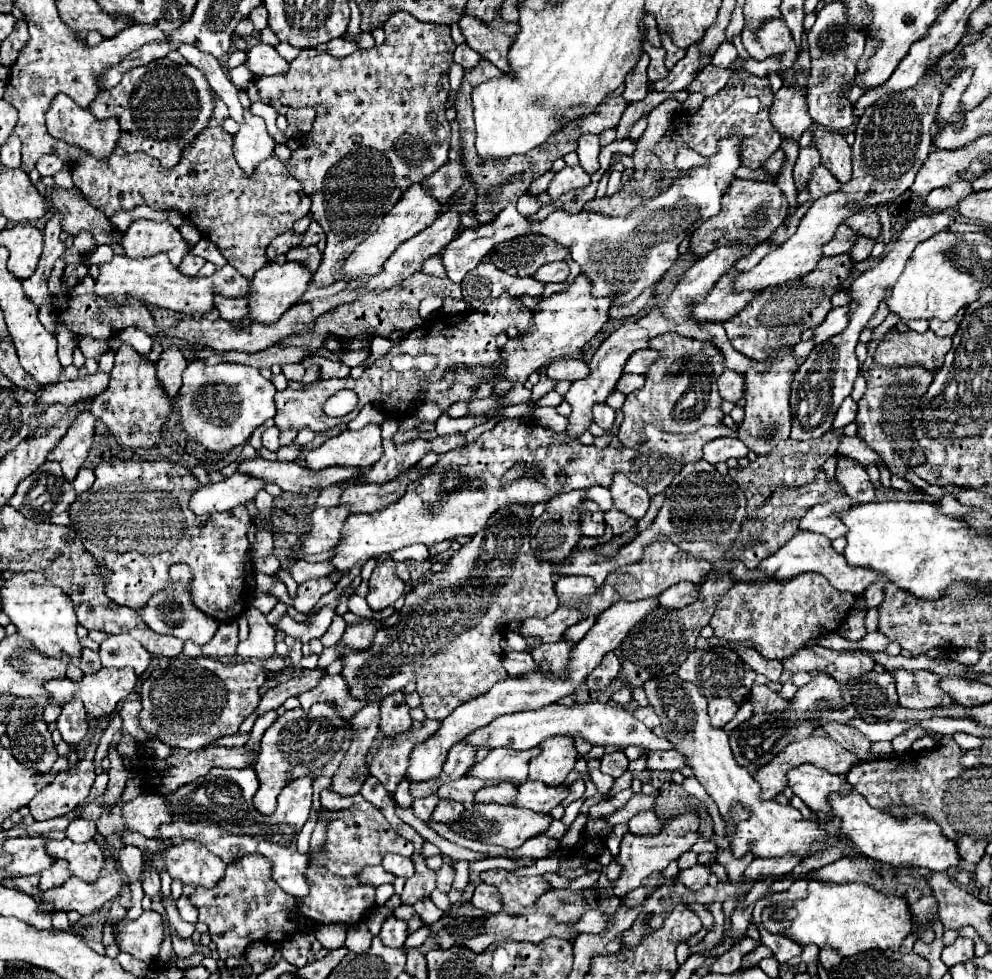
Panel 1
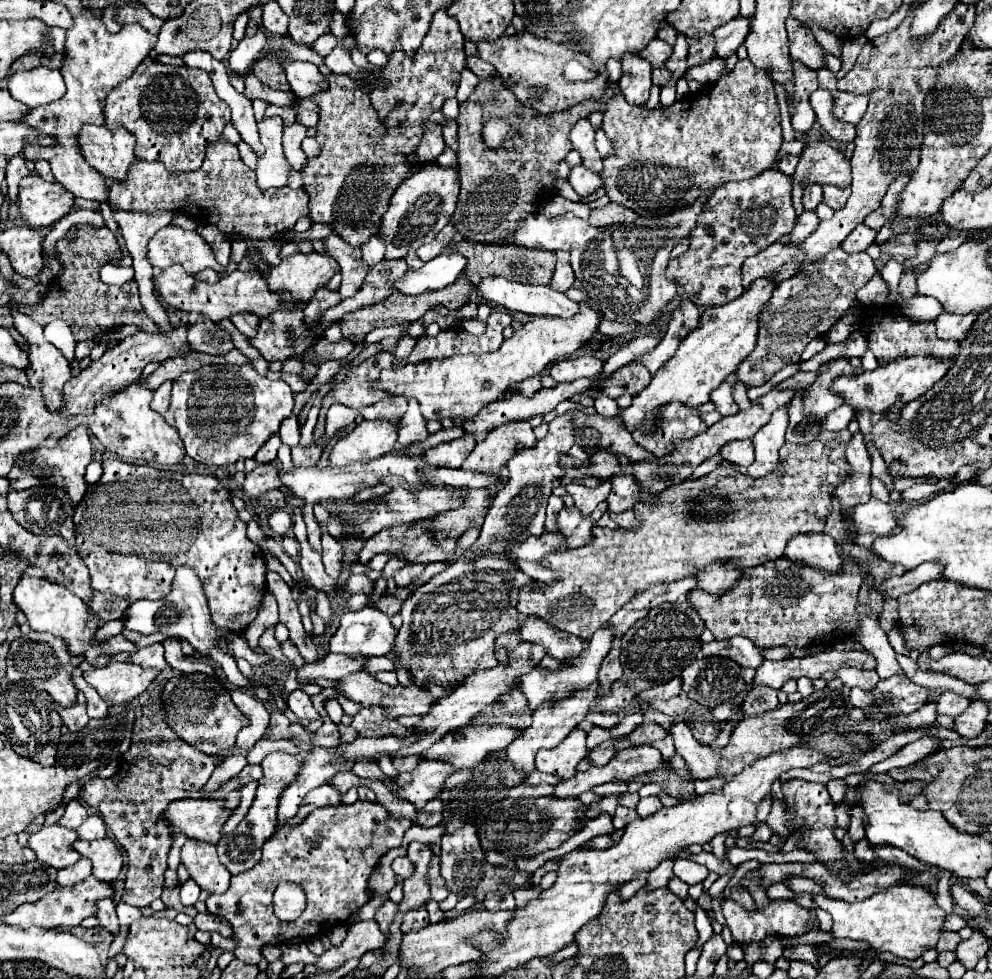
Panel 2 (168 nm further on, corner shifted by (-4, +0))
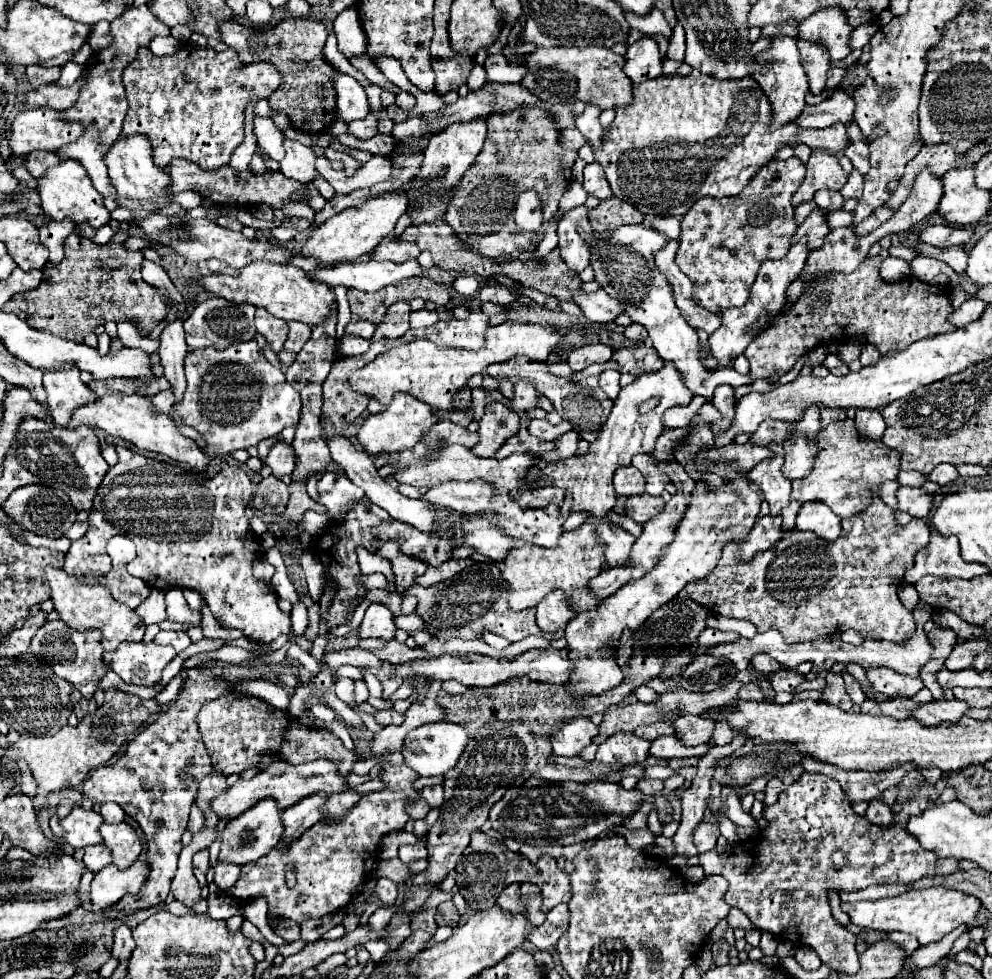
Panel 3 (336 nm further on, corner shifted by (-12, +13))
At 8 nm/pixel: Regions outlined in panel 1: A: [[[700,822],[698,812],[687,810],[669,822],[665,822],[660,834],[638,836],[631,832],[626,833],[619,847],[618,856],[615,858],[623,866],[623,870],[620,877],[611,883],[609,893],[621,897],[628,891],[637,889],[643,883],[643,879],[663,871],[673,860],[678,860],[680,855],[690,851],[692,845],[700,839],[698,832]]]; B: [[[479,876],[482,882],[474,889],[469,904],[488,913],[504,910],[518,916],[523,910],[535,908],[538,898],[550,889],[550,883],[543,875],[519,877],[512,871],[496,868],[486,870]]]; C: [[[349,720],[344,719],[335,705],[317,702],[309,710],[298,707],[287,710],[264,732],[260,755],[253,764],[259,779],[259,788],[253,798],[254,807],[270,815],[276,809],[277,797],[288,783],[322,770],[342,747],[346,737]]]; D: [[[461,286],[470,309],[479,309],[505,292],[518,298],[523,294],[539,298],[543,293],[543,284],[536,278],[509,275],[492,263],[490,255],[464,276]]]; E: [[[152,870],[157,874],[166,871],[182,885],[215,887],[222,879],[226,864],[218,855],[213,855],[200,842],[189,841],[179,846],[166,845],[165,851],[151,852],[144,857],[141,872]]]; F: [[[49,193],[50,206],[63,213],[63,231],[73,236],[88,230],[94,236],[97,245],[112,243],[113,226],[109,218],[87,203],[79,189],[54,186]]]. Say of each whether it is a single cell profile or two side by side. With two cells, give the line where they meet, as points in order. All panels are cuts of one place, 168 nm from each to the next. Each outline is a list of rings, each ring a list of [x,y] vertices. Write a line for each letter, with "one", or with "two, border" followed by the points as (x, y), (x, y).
A: one
B: two, border (481, 883), (490, 884), (496, 889), (500, 896), (500, 905), (503, 909)
C: one
D: one
E: one
F: one

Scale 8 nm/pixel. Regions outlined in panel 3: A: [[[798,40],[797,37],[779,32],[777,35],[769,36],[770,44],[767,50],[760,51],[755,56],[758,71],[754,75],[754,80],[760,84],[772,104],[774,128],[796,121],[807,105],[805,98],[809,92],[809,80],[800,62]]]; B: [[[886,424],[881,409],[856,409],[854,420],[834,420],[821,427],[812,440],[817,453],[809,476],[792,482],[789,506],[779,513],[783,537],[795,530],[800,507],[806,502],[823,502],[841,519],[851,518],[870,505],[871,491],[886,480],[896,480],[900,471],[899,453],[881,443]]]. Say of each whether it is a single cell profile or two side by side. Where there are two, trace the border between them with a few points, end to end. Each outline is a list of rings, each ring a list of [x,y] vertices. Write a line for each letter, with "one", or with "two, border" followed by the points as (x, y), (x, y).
A: one
B: two, border (854, 420), (855, 430), (860, 436), (880, 441)

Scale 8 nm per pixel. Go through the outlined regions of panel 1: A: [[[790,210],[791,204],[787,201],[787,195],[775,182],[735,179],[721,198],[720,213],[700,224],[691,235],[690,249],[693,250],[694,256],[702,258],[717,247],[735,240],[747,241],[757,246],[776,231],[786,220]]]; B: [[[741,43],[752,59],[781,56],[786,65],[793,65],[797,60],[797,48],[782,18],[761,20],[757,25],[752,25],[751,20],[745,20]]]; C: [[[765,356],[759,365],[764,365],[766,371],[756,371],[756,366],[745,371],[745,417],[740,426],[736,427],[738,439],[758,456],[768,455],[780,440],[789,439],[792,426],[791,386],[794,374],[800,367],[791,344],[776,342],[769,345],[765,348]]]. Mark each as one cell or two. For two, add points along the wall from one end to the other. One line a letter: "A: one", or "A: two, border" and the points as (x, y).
A: one
B: one
C: one

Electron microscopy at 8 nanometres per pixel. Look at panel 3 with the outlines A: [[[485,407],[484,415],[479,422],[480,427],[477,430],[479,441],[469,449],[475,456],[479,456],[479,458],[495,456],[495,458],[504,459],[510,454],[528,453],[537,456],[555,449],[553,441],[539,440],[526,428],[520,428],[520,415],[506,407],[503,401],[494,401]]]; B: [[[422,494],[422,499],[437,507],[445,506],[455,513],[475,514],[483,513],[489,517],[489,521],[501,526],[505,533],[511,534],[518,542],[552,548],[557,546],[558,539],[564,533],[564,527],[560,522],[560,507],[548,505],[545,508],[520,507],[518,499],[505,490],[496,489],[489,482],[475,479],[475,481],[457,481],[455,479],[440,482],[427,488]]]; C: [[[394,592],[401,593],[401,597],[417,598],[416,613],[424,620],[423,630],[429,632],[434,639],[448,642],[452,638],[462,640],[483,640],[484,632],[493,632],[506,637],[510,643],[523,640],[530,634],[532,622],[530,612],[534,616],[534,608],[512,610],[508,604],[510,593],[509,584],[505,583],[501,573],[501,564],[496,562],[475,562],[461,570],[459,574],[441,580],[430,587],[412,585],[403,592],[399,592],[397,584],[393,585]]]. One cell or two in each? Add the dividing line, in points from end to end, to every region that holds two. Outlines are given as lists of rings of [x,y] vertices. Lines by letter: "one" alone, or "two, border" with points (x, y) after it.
A: two, border (520, 428), (495, 452), (495, 455)
B: one
C: one

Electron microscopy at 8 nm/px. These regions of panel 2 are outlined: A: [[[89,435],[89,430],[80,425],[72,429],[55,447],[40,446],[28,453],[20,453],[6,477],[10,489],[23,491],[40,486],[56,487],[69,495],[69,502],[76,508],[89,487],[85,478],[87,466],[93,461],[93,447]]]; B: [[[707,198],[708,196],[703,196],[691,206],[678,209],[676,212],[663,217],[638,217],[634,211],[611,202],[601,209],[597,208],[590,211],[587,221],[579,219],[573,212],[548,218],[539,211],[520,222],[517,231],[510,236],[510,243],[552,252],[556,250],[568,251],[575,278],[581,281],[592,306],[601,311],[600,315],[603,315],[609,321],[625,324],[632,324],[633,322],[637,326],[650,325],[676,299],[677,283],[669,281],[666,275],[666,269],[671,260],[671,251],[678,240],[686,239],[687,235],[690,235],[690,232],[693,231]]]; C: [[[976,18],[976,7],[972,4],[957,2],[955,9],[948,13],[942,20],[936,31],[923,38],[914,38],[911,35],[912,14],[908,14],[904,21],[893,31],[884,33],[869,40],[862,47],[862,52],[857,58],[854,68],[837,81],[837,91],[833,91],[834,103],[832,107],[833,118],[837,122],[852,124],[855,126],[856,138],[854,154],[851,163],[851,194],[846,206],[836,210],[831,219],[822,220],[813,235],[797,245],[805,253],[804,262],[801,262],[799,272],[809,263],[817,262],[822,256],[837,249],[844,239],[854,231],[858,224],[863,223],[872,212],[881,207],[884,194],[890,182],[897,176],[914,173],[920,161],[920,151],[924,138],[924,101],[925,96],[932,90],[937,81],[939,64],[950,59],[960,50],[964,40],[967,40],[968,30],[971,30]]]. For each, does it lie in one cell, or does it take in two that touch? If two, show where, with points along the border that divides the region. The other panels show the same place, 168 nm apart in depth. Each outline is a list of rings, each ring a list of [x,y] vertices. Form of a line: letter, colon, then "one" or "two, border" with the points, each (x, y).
A: one
B: two, border (638, 217), (634, 222), (605, 226), (594, 226), (586, 221)
C: two, border (837, 90), (864, 93), (867, 96), (868, 101), (865, 111), (855, 126)

